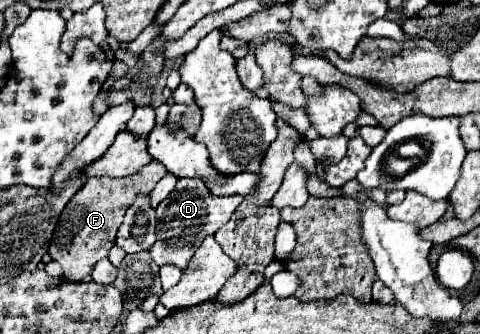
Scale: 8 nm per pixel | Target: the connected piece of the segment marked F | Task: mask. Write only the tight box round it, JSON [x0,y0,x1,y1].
[48,162,166,282]

